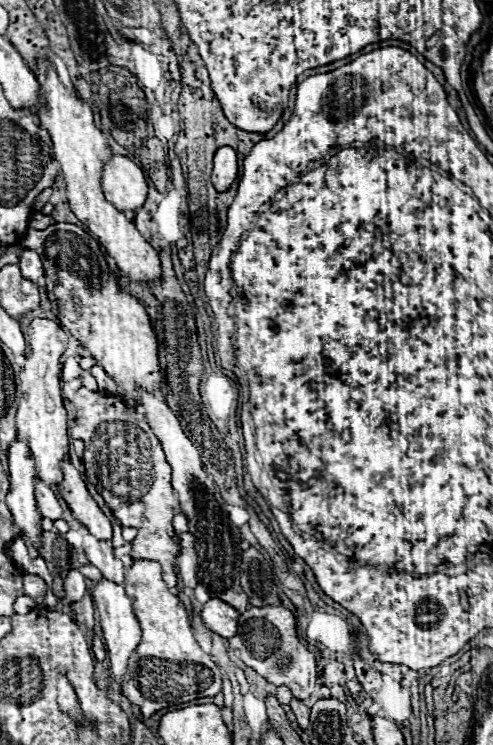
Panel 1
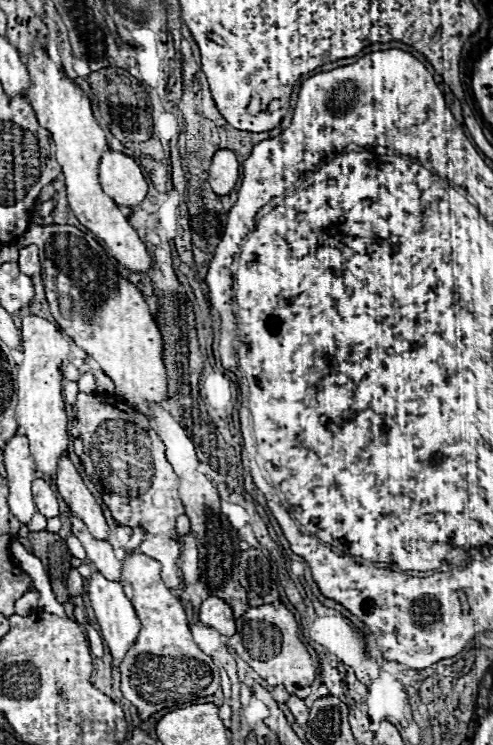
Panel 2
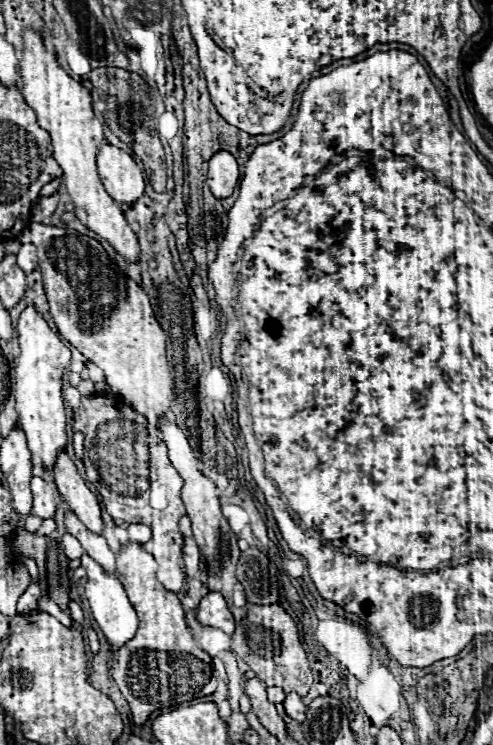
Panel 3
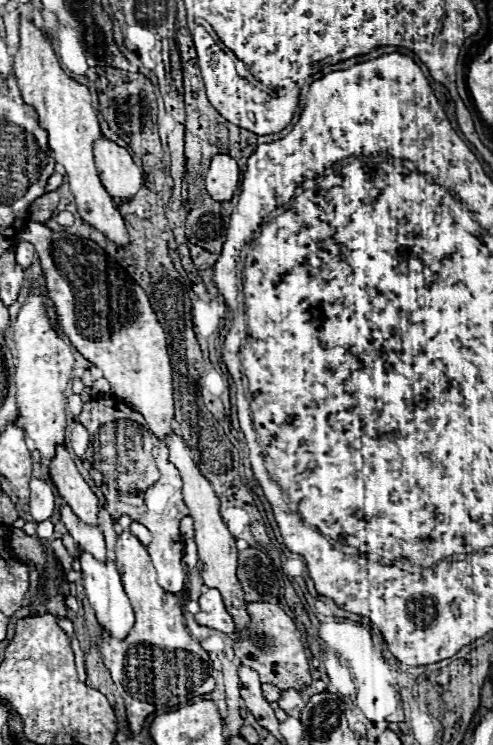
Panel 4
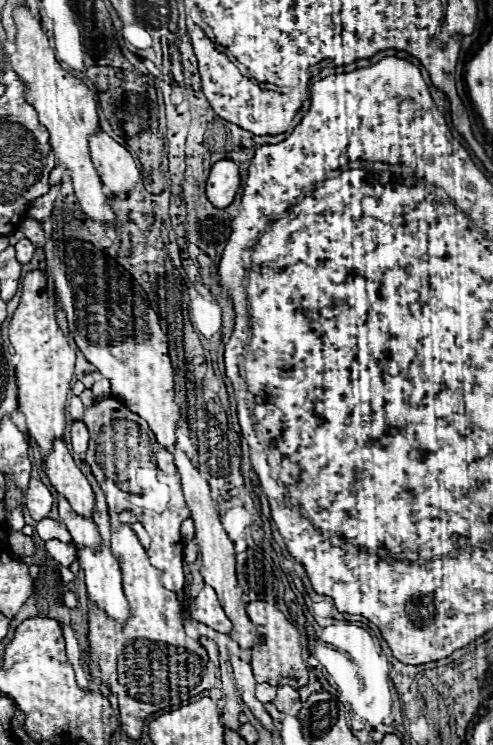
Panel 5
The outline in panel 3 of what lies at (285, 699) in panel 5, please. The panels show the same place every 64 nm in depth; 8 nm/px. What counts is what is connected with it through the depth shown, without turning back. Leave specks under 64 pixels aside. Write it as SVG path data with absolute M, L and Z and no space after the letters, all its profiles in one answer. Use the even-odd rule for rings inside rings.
M290 692L282 704L284 704L284 710L290 718L294 718L298 722L302 722L306 718L306 706L302 704L302 700L296 692Z

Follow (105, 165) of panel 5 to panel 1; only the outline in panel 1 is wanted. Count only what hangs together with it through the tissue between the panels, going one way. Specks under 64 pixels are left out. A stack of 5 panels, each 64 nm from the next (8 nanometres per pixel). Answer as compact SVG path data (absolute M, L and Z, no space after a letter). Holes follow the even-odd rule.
M114 154L102 168L102 190L118 210L136 210L148 196L148 182L140 166L126 156Z

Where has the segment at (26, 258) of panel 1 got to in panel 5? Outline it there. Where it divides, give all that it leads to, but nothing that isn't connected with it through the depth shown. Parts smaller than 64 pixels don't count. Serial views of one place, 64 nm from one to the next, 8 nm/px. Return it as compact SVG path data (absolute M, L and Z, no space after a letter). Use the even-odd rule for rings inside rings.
M22 238L18 244L16 244L16 258L22 262L22 264L28 264L32 260L32 254L34 254L34 244L30 244L30 240Z

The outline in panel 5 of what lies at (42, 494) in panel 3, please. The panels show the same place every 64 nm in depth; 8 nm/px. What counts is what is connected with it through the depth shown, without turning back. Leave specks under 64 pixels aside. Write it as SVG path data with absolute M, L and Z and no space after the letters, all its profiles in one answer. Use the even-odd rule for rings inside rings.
M30 478L30 486L26 490L26 506L30 516L34 520L46 518L52 510L52 504L54 504L54 498L50 490L38 478Z

